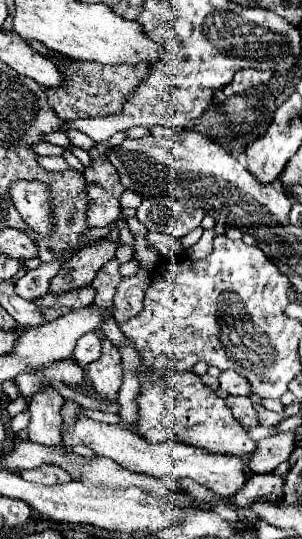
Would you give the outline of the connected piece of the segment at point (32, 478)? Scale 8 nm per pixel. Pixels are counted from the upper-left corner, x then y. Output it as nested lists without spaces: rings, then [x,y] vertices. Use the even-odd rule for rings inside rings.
[[[44,465],[44,467],[34,467],[30,471],[18,471],[22,479],[28,479],[30,483],[42,483],[42,485],[56,485],[56,483],[64,483],[70,481],[68,471],[62,471],[56,465]]]

